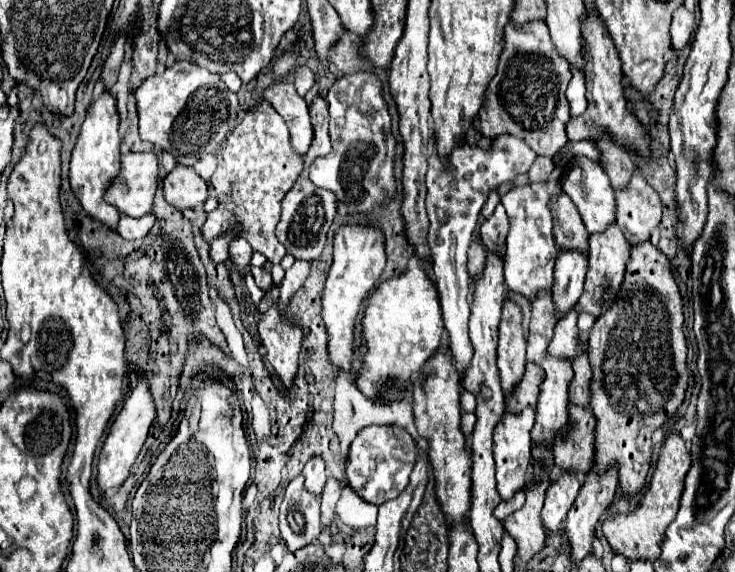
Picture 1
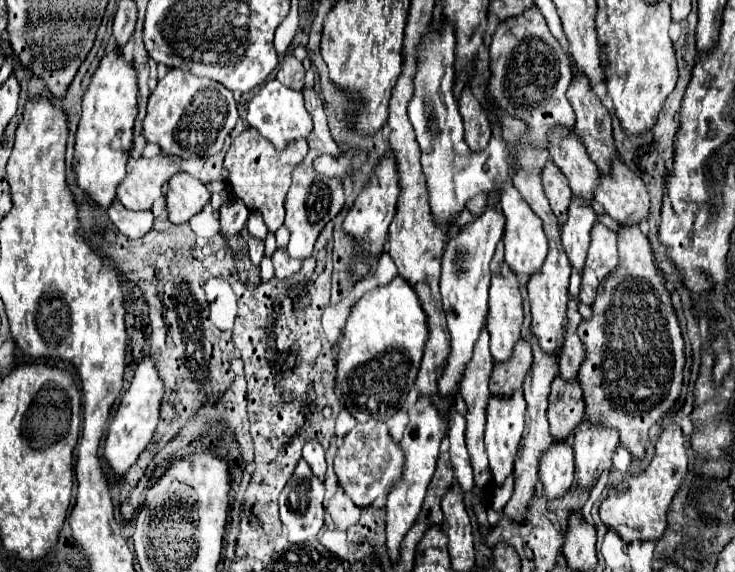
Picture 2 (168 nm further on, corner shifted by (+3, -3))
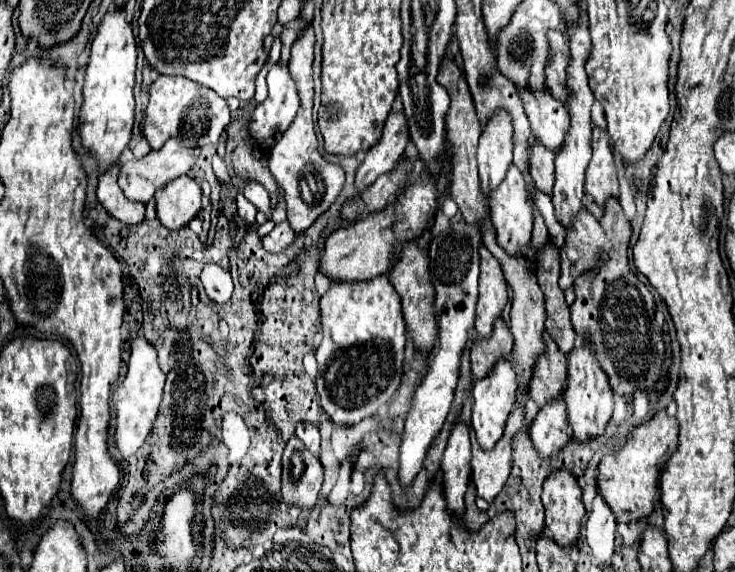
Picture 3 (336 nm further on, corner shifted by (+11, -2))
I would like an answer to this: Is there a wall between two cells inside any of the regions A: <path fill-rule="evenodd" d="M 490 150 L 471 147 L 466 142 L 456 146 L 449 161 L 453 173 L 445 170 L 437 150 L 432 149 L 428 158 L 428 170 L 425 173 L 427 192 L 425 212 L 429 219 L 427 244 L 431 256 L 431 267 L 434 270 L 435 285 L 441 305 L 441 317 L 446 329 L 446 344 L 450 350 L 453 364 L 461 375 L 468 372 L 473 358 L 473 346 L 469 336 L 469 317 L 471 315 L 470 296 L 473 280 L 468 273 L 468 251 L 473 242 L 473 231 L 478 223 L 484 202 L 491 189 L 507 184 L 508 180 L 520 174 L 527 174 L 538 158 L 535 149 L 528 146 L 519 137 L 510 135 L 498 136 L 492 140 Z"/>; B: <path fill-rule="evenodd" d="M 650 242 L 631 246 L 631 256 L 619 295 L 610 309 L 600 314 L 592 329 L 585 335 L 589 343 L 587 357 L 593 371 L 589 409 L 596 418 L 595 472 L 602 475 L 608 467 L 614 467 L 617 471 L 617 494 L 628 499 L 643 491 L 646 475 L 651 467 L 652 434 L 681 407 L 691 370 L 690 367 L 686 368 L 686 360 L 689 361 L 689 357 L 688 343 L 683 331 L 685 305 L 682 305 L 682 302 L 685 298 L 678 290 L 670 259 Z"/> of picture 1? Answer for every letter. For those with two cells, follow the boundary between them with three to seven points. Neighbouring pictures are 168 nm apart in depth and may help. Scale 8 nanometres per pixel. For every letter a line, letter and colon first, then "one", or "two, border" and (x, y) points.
A: one
B: one

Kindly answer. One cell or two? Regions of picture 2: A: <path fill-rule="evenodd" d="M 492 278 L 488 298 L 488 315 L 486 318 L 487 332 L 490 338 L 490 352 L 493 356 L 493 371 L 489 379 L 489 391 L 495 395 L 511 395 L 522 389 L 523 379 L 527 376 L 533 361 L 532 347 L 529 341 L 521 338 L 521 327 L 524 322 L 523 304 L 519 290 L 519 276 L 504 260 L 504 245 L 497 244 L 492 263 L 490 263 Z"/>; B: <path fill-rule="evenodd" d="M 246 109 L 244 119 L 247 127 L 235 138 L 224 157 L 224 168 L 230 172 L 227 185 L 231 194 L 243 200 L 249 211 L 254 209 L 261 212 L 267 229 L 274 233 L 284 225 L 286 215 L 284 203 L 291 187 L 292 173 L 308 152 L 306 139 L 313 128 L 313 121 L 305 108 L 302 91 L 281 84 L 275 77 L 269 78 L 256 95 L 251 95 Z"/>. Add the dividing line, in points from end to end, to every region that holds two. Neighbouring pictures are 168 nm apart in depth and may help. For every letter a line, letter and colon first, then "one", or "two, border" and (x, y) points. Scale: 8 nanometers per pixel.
A: two, border (521, 338), (514, 344), (512, 353), (505, 361), (495, 362)
B: two, border (247, 126), (254, 127), (278, 150), (296, 139), (305, 139)

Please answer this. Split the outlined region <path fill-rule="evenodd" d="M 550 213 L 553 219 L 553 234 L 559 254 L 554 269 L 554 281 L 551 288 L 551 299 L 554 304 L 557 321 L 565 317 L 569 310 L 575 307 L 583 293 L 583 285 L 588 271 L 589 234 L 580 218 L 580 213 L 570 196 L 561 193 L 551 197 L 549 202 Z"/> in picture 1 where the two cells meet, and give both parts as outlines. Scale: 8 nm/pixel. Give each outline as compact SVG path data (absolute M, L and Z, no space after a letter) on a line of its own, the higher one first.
M561 193L549 202L553 234L559 250L576 250L587 255L589 234L570 196Z
M559 250L554 269L551 299L557 321L575 307L583 293L588 271L586 254L576 250Z

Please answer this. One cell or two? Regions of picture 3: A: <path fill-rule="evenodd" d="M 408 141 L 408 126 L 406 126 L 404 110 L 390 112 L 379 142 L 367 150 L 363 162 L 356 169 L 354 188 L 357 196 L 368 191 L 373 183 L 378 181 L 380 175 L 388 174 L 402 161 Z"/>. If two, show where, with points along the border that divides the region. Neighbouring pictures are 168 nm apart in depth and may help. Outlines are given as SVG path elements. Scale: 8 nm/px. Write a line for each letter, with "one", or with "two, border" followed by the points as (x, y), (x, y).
A: one

